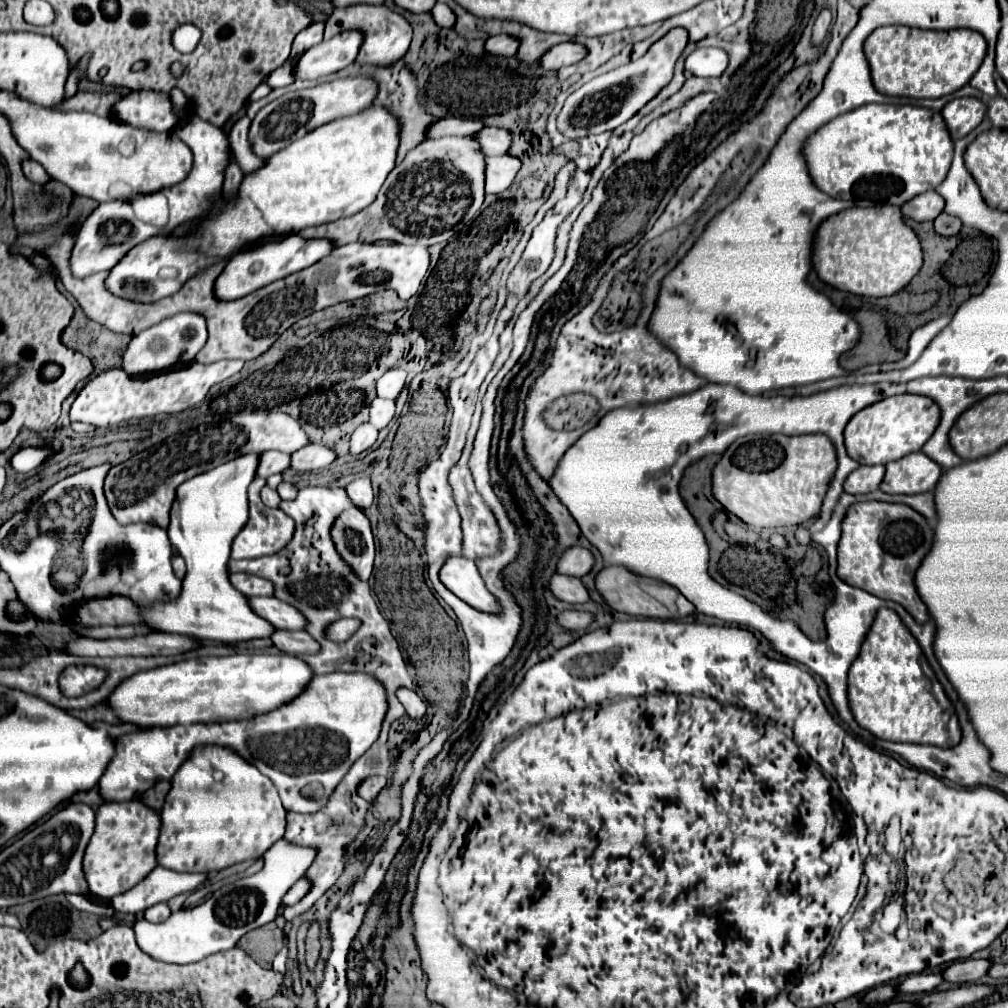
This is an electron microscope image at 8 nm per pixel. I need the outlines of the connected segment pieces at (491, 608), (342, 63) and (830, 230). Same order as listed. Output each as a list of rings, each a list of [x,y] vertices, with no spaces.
[[[467,557],[447,559],[447,565],[443,565],[443,571],[439,573],[439,577],[449,591],[459,595],[471,607],[491,615],[503,613],[499,599],[487,589],[483,577],[477,571],[477,565],[471,559]]]
[[[359,29],[343,31],[303,53],[299,65],[295,65],[295,75],[297,79],[319,79],[337,73],[355,61],[361,45],[363,33]]]
[[[853,207],[823,221],[815,239],[813,267],[819,279],[835,289],[863,297],[891,297],[919,273],[923,249],[917,233],[905,225],[901,207]]]

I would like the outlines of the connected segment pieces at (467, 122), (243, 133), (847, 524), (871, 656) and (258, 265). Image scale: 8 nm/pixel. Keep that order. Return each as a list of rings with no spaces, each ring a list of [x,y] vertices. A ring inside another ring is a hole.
[[[441,119],[429,127],[427,137],[445,137],[445,135],[475,135],[483,129],[485,125],[481,121],[471,121],[471,119]]]
[[[243,117],[243,119],[239,119],[239,121],[233,125],[233,129],[231,129],[231,133],[229,133],[231,149],[233,149],[233,153],[235,153],[237,165],[241,167],[243,175],[251,173],[251,169],[257,171],[257,169],[261,167],[261,163],[263,163],[263,159],[253,153],[253,147],[251,147],[251,143],[249,143],[249,127],[251,127],[251,119],[249,119],[249,117]]]
[[[885,501],[853,503],[843,519],[843,535],[837,549],[837,575],[849,585],[875,593],[875,597],[901,603],[915,617],[915,621],[927,623],[931,615],[917,593],[915,573],[933,545],[933,539],[935,529],[909,505]]]
[[[879,609],[871,633],[863,643],[849,673],[849,697],[855,721],[879,739],[901,743],[925,743],[955,747],[961,743],[961,725],[953,703],[945,695],[929,661],[919,657],[921,647],[901,617],[889,609]]]
[[[289,233],[283,237],[275,237],[273,241],[267,239],[259,245],[251,245],[243,251],[239,251],[229,265],[223,269],[223,273],[217,277],[215,295],[219,299],[239,299],[245,297],[277,279],[283,279],[295,271],[301,271],[305,267],[311,267],[313,263],[321,261],[323,257],[331,255],[335,251],[335,243],[331,239],[303,239],[299,233]]]

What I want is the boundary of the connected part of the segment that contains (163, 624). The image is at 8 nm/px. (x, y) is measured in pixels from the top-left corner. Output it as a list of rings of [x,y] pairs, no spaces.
[[[247,453],[207,473],[195,475],[177,487],[171,509],[171,525],[167,533],[171,543],[177,547],[179,555],[187,563],[181,597],[171,603],[159,603],[139,609],[127,597],[111,595],[107,599],[93,599],[81,605],[73,615],[73,621],[83,627],[127,625],[145,621],[157,631],[193,635],[197,639],[231,645],[253,639],[269,639],[275,633],[275,627],[251,609],[249,599],[231,585],[227,575],[231,543],[247,523],[247,487],[255,477],[257,465],[259,455]]]

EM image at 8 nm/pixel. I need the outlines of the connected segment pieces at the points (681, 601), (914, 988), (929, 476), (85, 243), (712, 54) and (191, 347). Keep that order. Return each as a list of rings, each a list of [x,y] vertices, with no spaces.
[[[605,567],[595,577],[597,589],[603,599],[619,613],[627,613],[633,617],[651,617],[651,619],[685,619],[695,613],[695,605],[683,597],[683,593],[663,581],[637,575],[627,567]]]
[[[929,973],[929,975],[913,975],[907,977],[903,983],[899,983],[901,993],[929,993],[937,987],[941,987],[945,979],[939,973]]]
[[[911,453],[899,461],[887,465],[887,473],[881,489],[885,493],[925,493],[933,491],[943,475],[943,467],[931,461],[925,453]]]
[[[131,201],[101,203],[83,223],[71,251],[71,271],[75,277],[87,277],[99,271],[111,271],[135,245],[157,237],[157,227],[135,217]]]
[[[699,47],[685,59],[685,69],[697,77],[721,77],[729,67],[729,57],[719,47]]]
[[[175,313],[173,317],[159,321],[157,325],[141,331],[129,341],[127,349],[121,355],[123,359],[121,369],[127,373],[127,377],[139,377],[153,371],[165,371],[175,365],[187,365],[203,349],[205,341],[207,341],[207,327],[205,327],[203,315]]]

